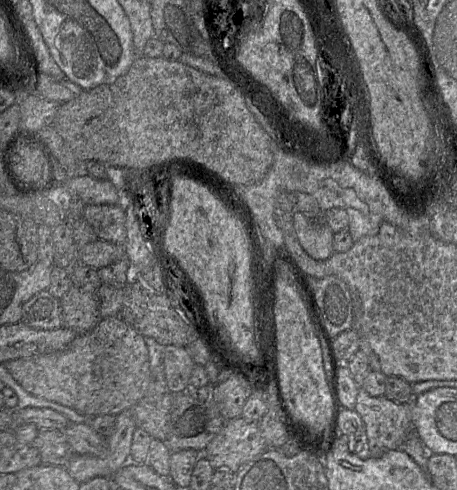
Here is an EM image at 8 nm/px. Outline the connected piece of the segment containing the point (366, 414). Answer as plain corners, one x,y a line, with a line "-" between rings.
360,388
355,411
365,425
373,458
400,449
412,431
411,403
397,404
385,396
373,397

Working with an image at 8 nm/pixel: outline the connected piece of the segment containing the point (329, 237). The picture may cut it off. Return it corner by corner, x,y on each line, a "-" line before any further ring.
301,212
292,214
292,223
297,234
300,245
305,252
313,259
323,261
328,259
333,253
333,237
334,233
323,220
323,212
321,217
306,216

